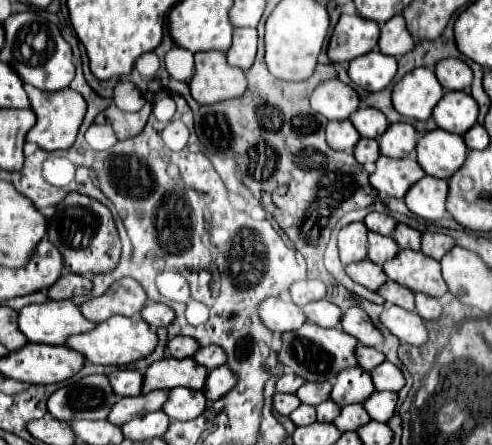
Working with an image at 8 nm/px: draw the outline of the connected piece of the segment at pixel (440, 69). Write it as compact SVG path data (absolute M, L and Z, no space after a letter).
M441 59L435 65L435 75L439 79L439 83L443 85L443 89L447 91L465 91L469 89L469 83L473 79L473 73L469 69L469 65L461 59Z

